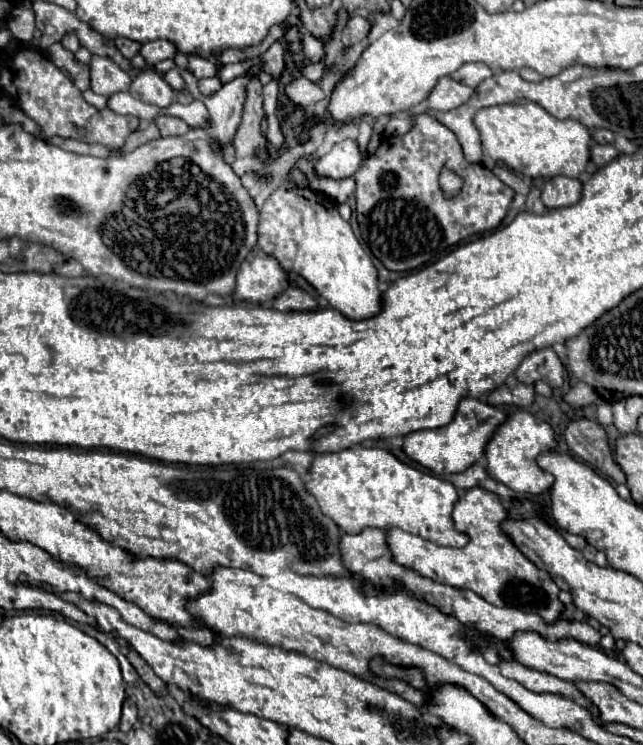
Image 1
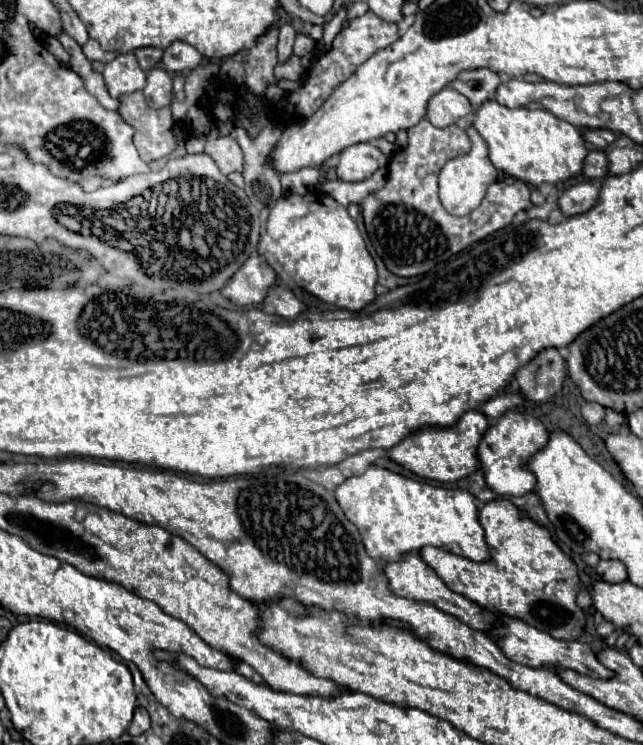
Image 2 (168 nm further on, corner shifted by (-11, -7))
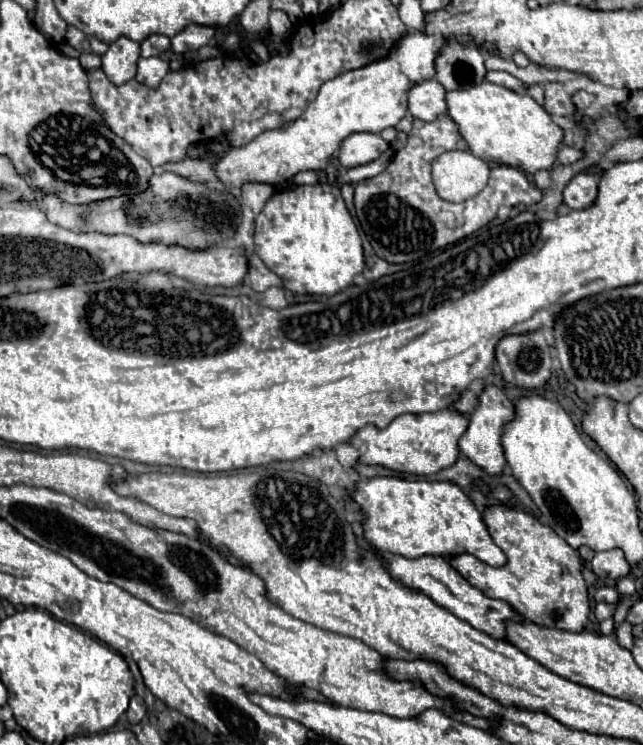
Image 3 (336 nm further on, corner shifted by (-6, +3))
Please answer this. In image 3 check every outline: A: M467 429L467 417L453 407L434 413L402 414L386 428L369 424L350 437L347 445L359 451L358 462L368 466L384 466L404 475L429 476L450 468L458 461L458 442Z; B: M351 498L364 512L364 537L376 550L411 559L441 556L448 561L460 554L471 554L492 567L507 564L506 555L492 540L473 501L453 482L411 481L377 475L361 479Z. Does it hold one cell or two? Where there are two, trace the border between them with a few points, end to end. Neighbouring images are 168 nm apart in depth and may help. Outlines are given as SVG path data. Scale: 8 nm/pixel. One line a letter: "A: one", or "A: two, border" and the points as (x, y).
A: one
B: one

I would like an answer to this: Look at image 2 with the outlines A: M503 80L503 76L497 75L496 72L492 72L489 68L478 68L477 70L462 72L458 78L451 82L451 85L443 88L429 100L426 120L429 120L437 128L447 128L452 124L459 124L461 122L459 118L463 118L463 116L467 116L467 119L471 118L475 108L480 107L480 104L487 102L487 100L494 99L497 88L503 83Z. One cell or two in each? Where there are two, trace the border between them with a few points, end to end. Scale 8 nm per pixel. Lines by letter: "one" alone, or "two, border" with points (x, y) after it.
A: two, border (449, 85), (462, 93), (474, 108)

